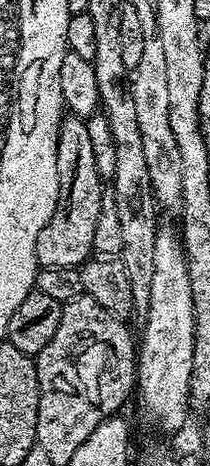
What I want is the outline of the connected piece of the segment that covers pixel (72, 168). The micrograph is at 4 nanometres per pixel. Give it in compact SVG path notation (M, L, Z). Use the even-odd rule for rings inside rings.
M67 115L58 128L58 205L36 238L39 269L78 268L91 259L94 250L92 237L96 235L96 218L100 218L104 195L102 187L104 181L96 170L86 120Z

